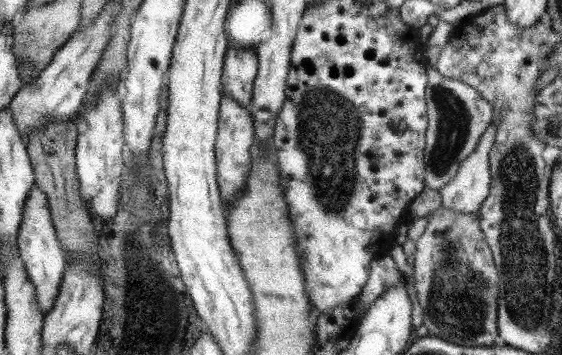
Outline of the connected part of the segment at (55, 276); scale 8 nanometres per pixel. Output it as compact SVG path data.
M35 185L29 189L29 195L23 203L23 215L21 215L21 223L17 229L16 245L19 249L19 257L23 261L26 279L35 290L39 311L44 316L51 309L53 301L57 297L57 290L62 281L61 275L66 269L66 253L55 235L46 195Z

